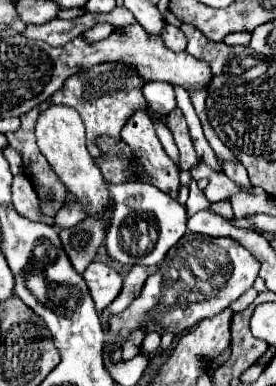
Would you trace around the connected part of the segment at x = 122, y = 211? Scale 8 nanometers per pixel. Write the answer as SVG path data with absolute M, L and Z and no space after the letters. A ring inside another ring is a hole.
M122 183L108 185L114 197L114 215L112 225L106 235L108 255L122 265L156 265L164 259L168 249L180 241L186 233L186 207L176 199L164 195L160 189L150 183ZM152 217L152 233L148 233L148 219Z

